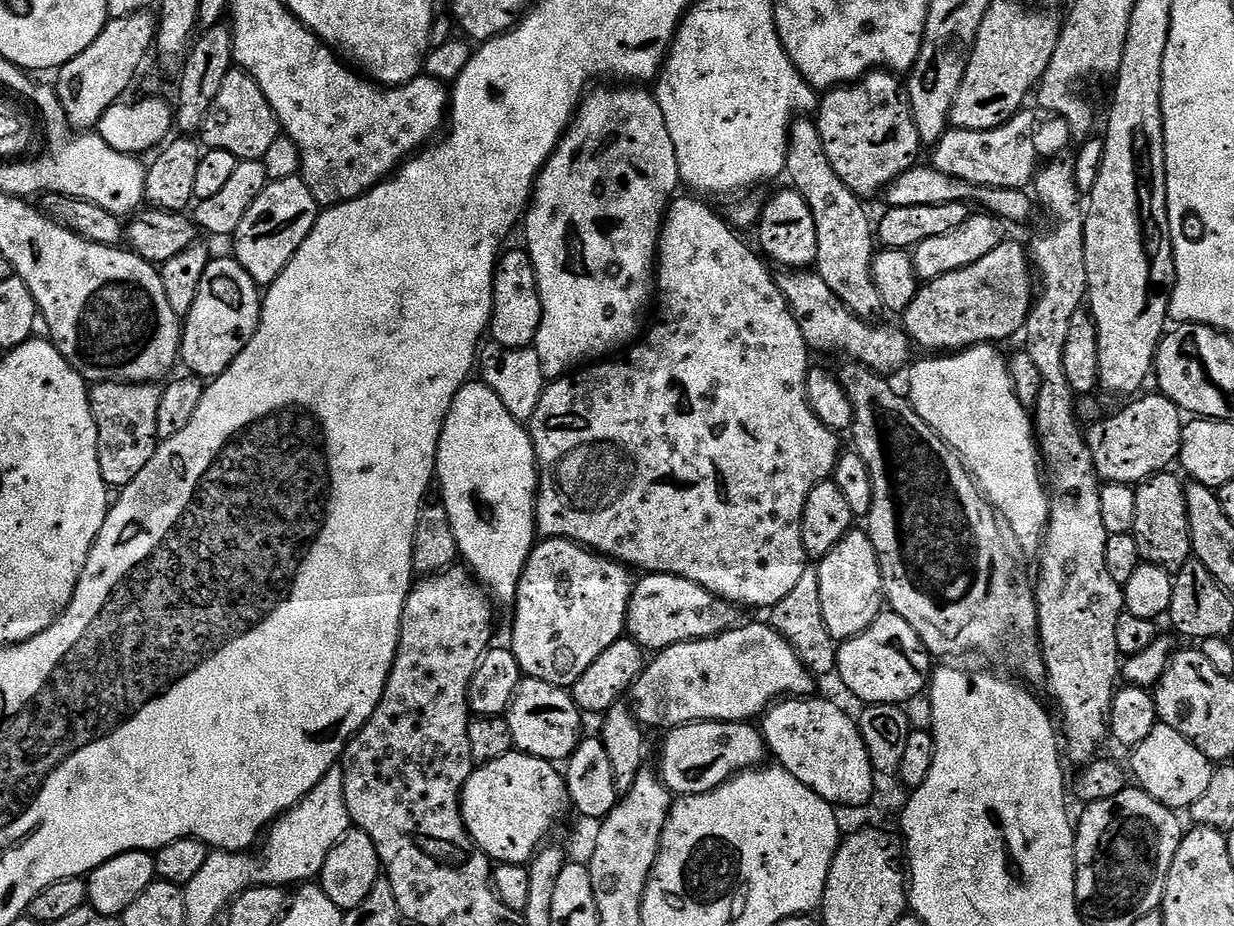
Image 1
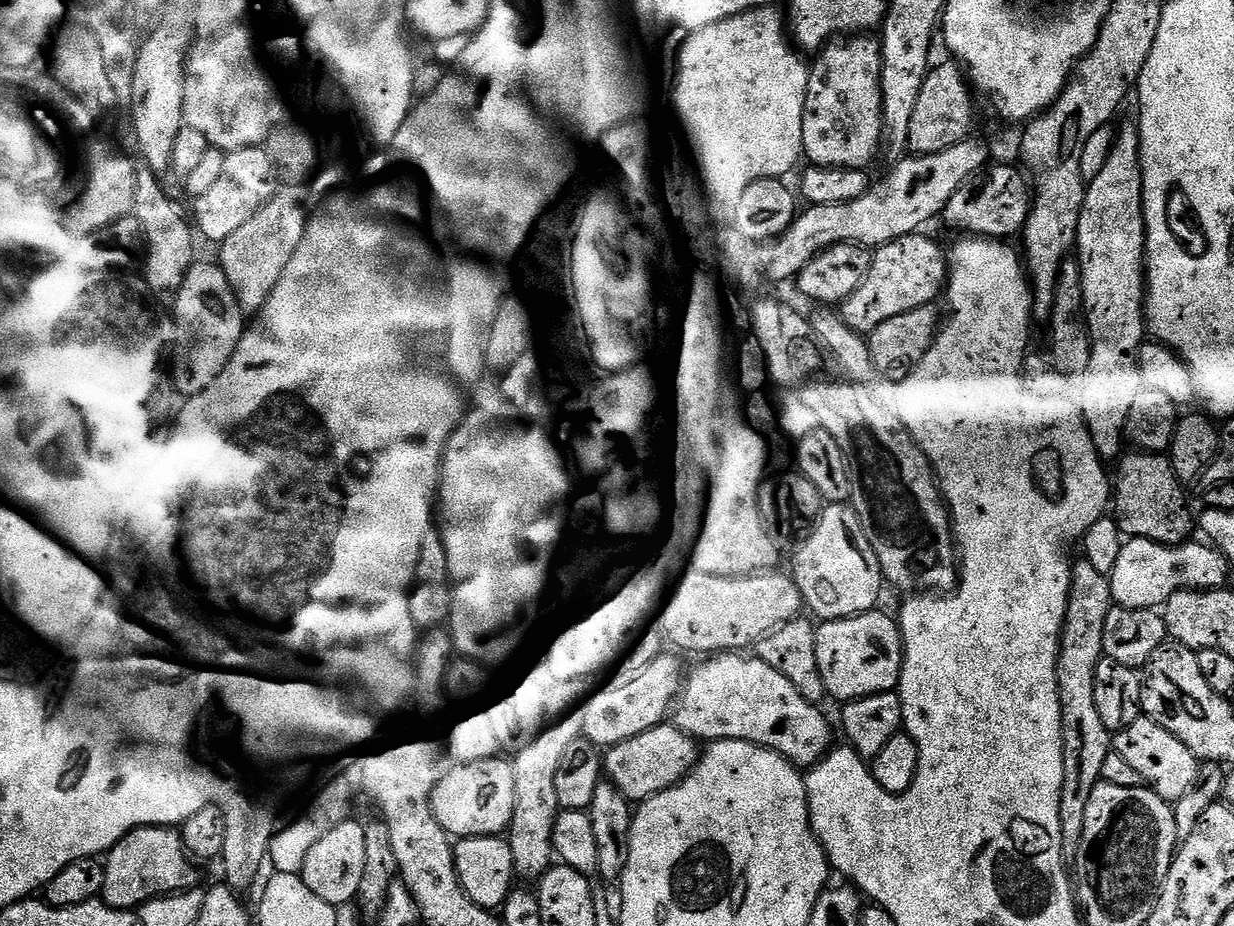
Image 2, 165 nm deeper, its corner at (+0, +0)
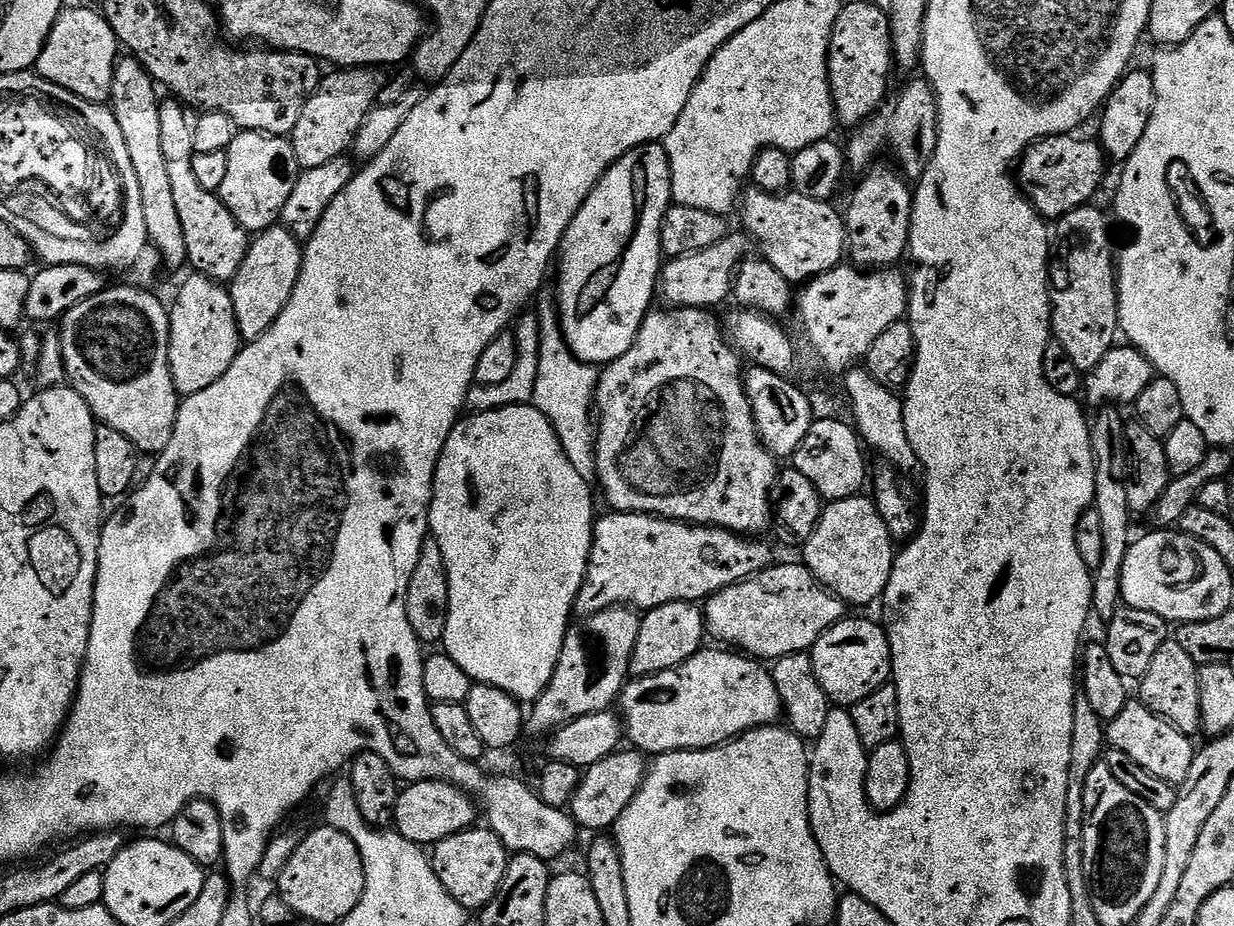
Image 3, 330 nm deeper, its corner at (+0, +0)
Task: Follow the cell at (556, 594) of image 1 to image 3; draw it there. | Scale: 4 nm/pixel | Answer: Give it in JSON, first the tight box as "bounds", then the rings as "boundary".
{"bounds":[574,512,774,618],"boundary":[[[612,512],[595,521],[592,530],[592,549],[590,550],[590,558],[588,559],[588,569],[584,575],[584,581],[580,587],[580,593],[576,599],[576,607],[574,609],[577,617],[583,618],[593,616],[595,612],[601,612],[607,608],[617,606],[631,606],[636,610],[647,610],[657,608],[663,604],[670,602],[682,602],[683,600],[691,600],[693,602],[707,601],[709,596],[714,595],[718,590],[722,590],[731,584],[737,584],[740,580],[747,580],[753,572],[761,572],[764,568],[769,567],[773,563],[774,557],[772,552],[764,544],[759,544],[759,539],[745,538],[743,535],[735,532],[727,532],[724,528],[713,528],[711,526],[701,526],[699,524],[685,524],[682,520],[666,520],[662,516],[645,516],[642,512]]]}

